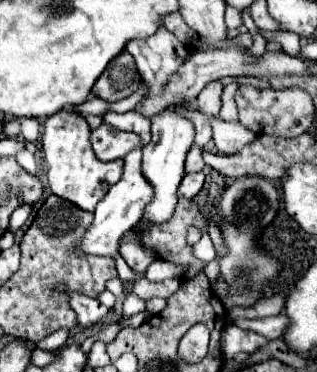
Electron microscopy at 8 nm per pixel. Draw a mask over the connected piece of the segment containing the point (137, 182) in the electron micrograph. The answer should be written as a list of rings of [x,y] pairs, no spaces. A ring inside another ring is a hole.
[[[130,151],[126,157],[124,157],[124,173],[122,173],[122,179],[112,185],[112,189],[100,199],[100,203],[96,205],[96,219],[94,223],[90,225],[90,229],[86,231],[82,243],[80,243],[80,249],[84,253],[90,253],[90,255],[112,255],[116,257],[116,265],[118,265],[118,277],[130,285],[134,283],[134,271],[126,265],[126,261],[118,255],[118,241],[122,237],[122,233],[126,233],[128,229],[132,229],[144,215],[144,205],[148,205],[148,201],[152,201],[152,187],[148,187],[148,181],[144,181],[142,173],[140,173],[140,157],[142,157],[142,151]]]

